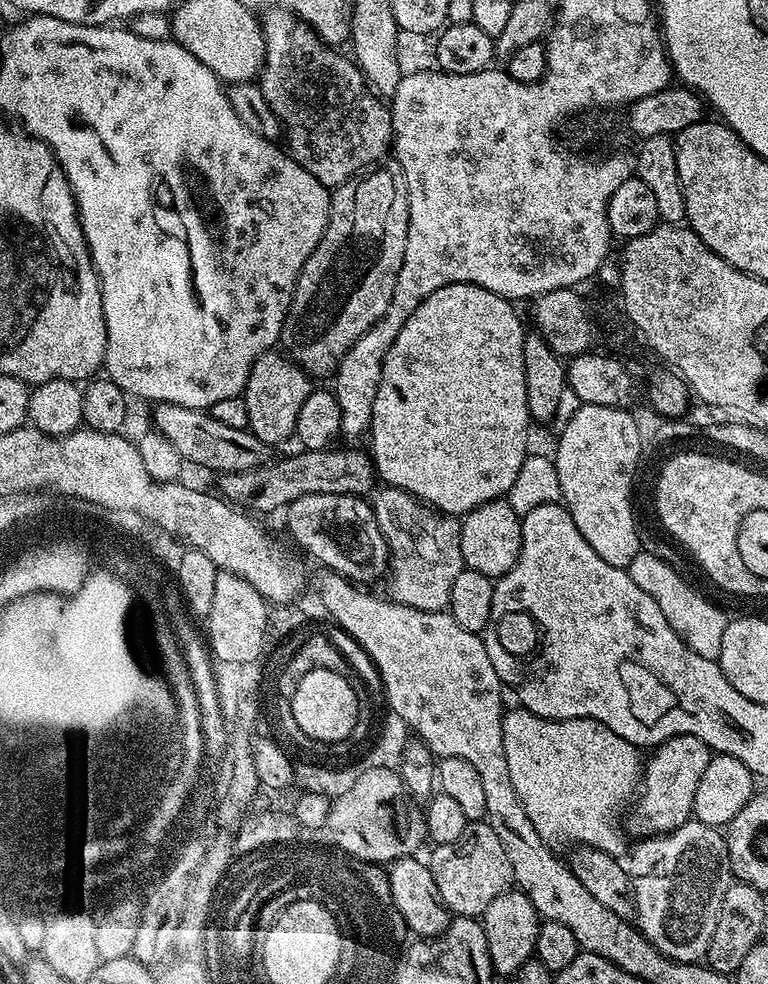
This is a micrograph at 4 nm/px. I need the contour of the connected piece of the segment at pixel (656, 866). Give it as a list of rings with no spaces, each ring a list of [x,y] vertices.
[[[693,818],[673,832],[647,837],[637,844],[640,845],[633,850],[632,861],[626,864],[632,880],[632,900],[636,903],[636,927],[663,956],[683,964],[703,961],[708,955],[718,914],[722,914],[722,898],[734,882],[725,833]]]

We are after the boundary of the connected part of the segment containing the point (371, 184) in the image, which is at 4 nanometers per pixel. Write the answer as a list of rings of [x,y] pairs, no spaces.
[[[384,167],[347,180],[331,193],[332,212],[328,216],[326,230],[318,246],[314,246],[314,254],[306,258],[302,274],[298,274],[280,344],[283,351],[313,378],[331,377],[340,359],[370,330],[370,326],[378,322],[378,318],[382,318],[382,314],[386,314],[386,306],[390,306],[390,298],[398,282],[398,270],[402,270],[402,258],[406,258],[408,191],[404,175]]]

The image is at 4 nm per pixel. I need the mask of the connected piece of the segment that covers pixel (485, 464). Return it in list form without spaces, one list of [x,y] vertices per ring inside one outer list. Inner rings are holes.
[[[451,284],[442,286],[442,290],[434,290],[406,318],[406,326],[398,330],[398,338],[394,338],[394,346],[390,346],[386,358],[382,362],[382,378],[378,386],[378,398],[374,398],[374,414],[372,415],[372,448],[370,455],[375,463],[375,475],[389,488],[405,488],[410,495],[423,500],[425,504],[438,512],[447,512],[450,516],[463,517],[465,512],[473,512],[491,500],[507,497],[514,480],[518,476],[523,460],[529,456],[528,447],[528,403],[526,402],[526,370],[522,362],[522,346],[526,335],[526,327],[515,312],[513,301],[503,300],[498,294],[473,284]]]

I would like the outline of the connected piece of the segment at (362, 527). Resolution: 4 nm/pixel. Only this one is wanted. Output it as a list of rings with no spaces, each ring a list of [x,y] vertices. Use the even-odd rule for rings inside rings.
[[[327,492],[326,494],[307,494],[298,498],[286,509],[288,515],[288,532],[317,560],[324,564],[325,569],[337,572],[339,576],[346,576],[353,582],[364,582],[360,580],[376,580],[380,575],[387,573],[390,568],[390,557],[388,555],[388,543],[378,530],[378,522],[374,518],[374,510],[367,499],[356,494],[346,492]]]

